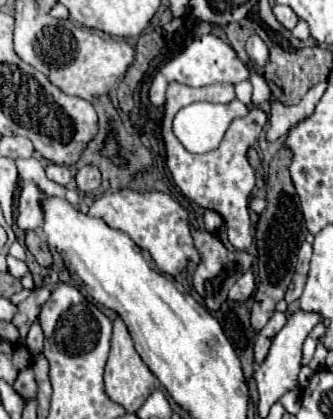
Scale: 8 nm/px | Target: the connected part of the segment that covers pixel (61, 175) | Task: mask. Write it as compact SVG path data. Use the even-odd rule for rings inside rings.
M49 163L47 165L47 177L59 185L67 185L71 181L71 171L65 167L65 165L55 165L55 163Z

